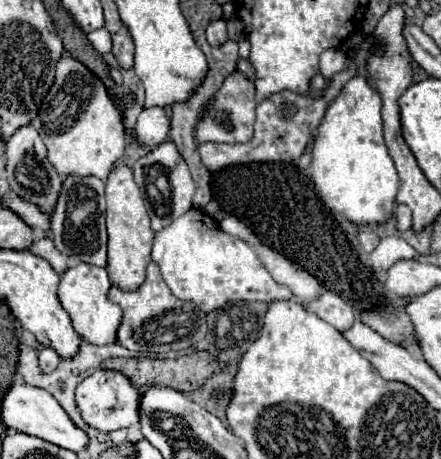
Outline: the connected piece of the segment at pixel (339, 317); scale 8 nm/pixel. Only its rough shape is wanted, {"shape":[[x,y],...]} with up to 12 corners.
{"shape":[[334,292],[318,294],[306,310],[338,330],[354,310]]}

